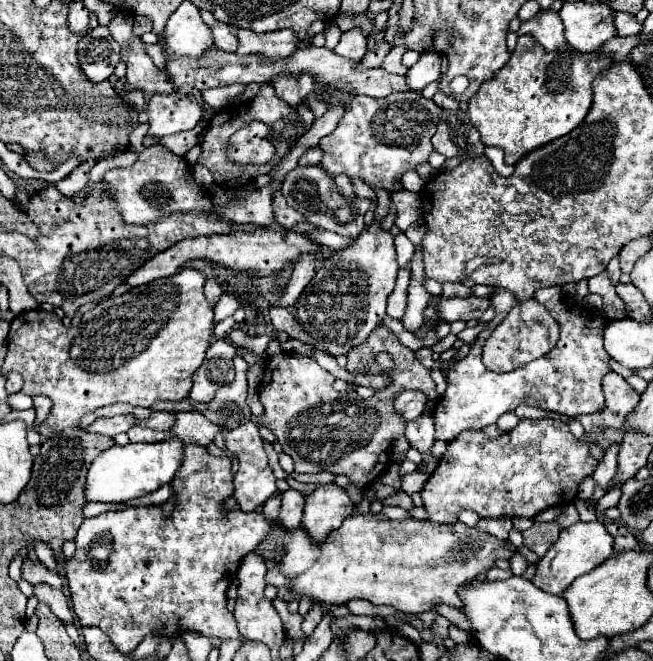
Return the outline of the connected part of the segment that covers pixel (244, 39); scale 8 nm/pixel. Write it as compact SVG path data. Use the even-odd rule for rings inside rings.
M240 29L238 31L238 55L262 55L270 61L286 59L290 53L298 49L300 39L292 29L282 29L282 31L272 31L272 33L254 33L250 29Z

